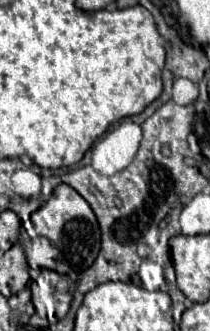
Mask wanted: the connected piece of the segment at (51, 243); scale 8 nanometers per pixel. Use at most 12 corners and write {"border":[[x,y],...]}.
{"border":[[59,184],[31,214],[31,268],[79,274],[101,238],[89,204]]}

